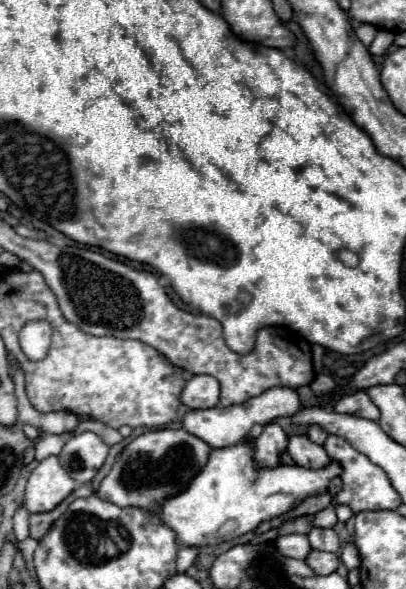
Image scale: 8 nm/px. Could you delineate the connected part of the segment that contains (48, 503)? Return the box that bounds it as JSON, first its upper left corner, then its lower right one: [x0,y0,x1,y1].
[25,456,75,514]

